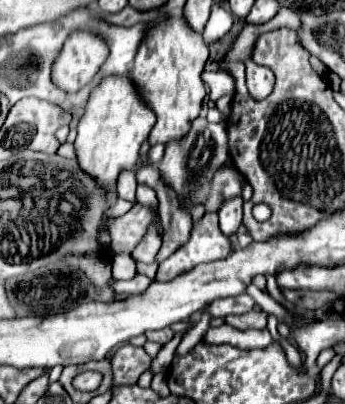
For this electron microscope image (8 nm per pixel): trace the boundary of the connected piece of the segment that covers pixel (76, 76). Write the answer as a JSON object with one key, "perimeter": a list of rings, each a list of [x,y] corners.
{"perimeter":[[[75,32],[67,38],[59,58],[53,64],[53,80],[59,88],[77,92],[91,82],[105,58],[107,46],[103,46],[99,38],[87,32]]]}

